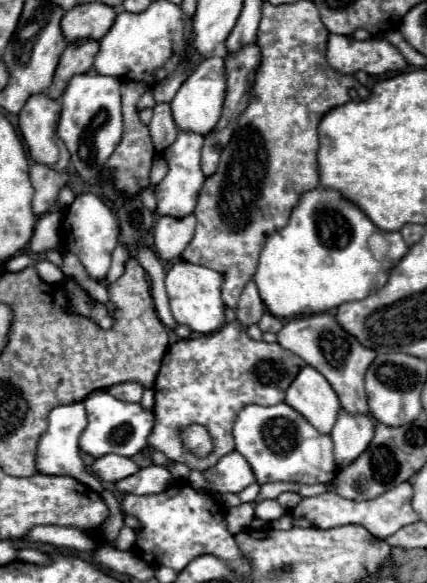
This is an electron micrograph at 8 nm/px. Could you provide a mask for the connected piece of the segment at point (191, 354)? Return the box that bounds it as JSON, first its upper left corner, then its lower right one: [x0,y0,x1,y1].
[147,321,305,471]

